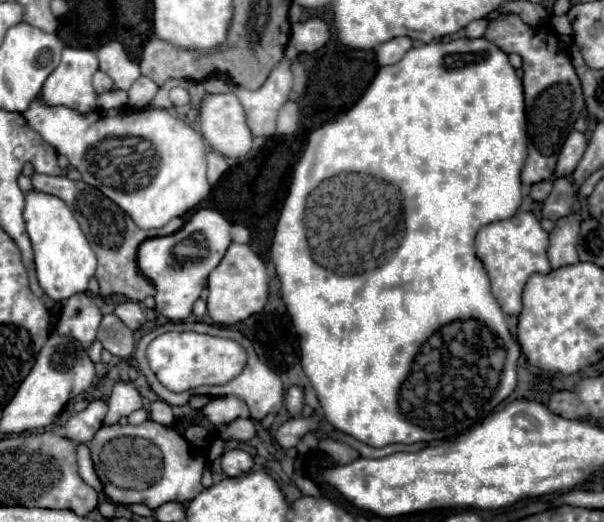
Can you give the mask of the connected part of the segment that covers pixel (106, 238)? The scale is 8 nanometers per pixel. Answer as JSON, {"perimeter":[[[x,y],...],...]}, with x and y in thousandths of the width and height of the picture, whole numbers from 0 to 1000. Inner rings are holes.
{"perimeter":[[[56,331],[53,354],[60,366],[73,366],[73,370],[86,370],[86,374],[99,377],[119,400],[126,423],[132,427],[146,466],[152,469],[152,477],[162,492],[159,534],[166,542],[166,565],[169,569],[195,561],[195,565],[209,565],[219,577],[238,577],[245,565],[258,565],[255,546],[228,515],[225,485],[228,485],[228,473],[238,458],[281,450],[288,443],[295,443],[305,431],[305,423],[298,416],[285,420],[268,439],[238,443],[238,439],[228,439],[225,427],[189,385],[182,385],[169,366],[149,358],[139,347],[116,347],[113,339],[83,339],[83,335],[70,335],[70,331]]]}

